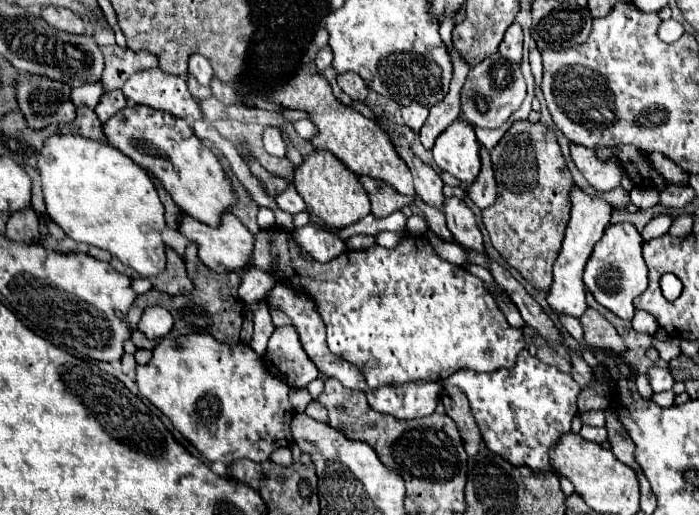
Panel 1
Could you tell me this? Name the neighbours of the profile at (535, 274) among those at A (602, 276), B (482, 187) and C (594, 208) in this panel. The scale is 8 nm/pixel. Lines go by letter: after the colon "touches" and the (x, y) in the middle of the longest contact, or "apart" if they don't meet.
A: apart
B: touches (494, 180)
C: touches (562, 239)

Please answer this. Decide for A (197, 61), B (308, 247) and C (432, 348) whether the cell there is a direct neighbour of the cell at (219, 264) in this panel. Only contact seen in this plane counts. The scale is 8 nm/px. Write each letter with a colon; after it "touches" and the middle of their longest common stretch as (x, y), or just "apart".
A: apart
B: apart
C: touches (253, 249)

